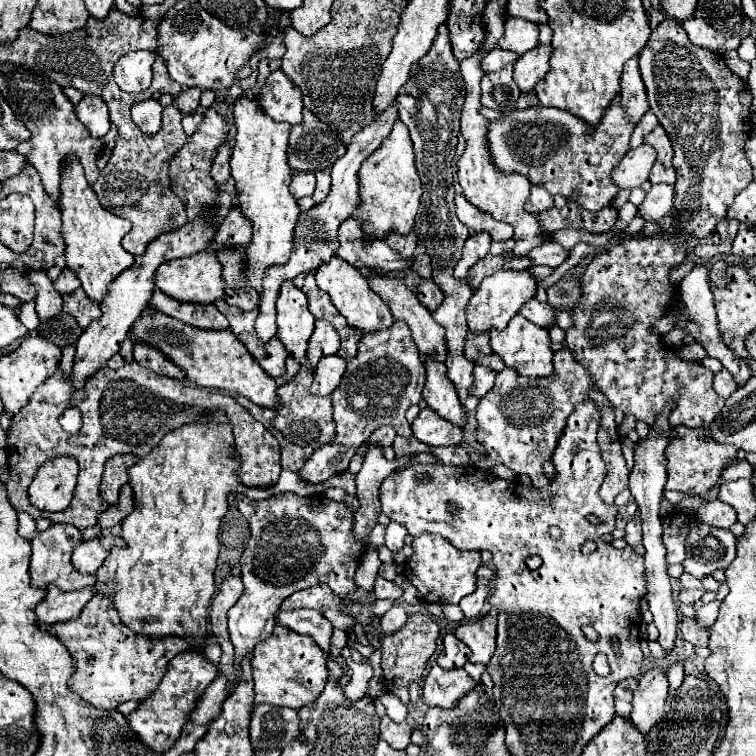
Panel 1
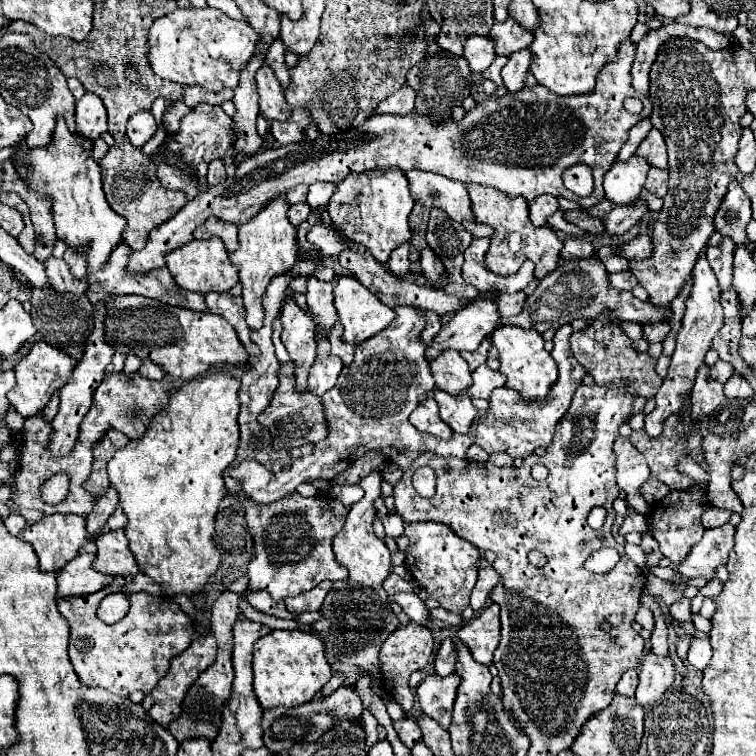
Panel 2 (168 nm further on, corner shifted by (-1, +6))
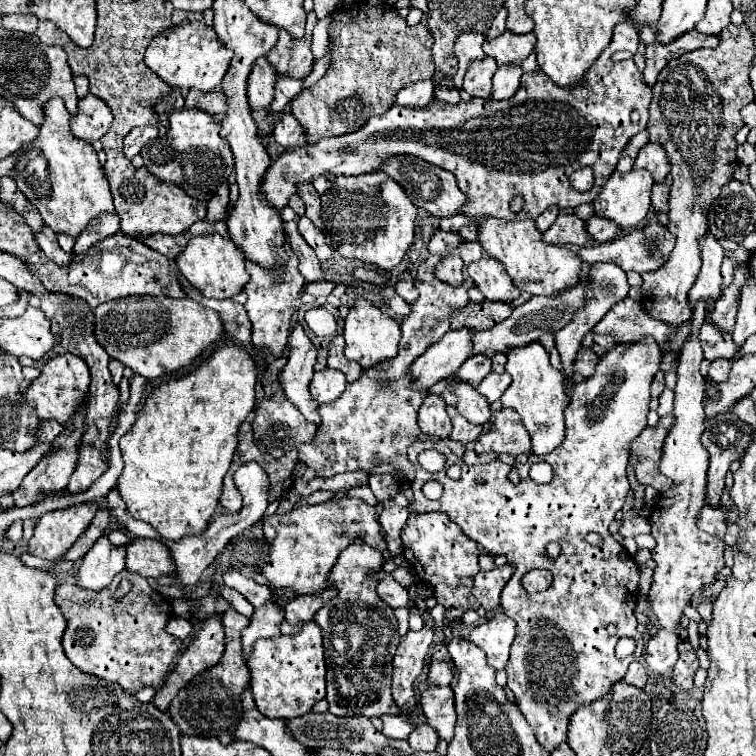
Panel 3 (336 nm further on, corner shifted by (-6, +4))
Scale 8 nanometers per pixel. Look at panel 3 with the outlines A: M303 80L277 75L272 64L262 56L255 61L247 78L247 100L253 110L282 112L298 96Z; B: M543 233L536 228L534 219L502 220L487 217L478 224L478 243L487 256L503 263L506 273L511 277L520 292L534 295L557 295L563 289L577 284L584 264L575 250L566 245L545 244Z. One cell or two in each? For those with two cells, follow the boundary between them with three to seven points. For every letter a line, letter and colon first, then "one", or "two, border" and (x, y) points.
A: two, border (278, 75), (275, 80), (273, 100), (268, 110)
B: one

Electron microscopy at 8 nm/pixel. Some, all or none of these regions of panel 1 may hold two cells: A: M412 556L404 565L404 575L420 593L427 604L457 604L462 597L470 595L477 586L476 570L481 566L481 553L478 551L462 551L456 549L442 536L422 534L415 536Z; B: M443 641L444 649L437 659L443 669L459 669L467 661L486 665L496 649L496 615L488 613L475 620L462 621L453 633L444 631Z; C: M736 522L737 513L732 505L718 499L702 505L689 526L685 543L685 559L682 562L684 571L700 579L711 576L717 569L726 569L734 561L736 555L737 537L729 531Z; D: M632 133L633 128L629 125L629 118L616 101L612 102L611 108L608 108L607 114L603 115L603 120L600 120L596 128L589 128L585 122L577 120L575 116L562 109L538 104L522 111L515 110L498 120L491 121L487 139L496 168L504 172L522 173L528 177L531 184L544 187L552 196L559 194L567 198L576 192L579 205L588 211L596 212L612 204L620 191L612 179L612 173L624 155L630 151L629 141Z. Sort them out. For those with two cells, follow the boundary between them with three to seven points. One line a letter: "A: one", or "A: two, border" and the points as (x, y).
A: one
B: two, border (454, 632), (469, 649), (469, 660)
C: two, border (696, 517), (708, 524), (728, 530)
D: one

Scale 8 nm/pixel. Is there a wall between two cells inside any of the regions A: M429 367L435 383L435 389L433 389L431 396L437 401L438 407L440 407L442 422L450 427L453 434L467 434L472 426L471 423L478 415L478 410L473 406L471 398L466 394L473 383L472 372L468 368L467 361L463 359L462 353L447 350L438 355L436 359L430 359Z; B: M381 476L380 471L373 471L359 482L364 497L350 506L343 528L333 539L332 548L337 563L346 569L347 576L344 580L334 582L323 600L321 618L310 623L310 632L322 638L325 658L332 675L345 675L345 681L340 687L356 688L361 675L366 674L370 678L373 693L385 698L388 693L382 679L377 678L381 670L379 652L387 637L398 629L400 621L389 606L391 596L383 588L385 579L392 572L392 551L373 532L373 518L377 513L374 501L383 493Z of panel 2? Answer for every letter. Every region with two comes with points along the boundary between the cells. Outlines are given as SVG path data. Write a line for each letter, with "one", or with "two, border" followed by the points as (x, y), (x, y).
A: two, border (435, 388), (453, 395), (466, 394)
B: one

